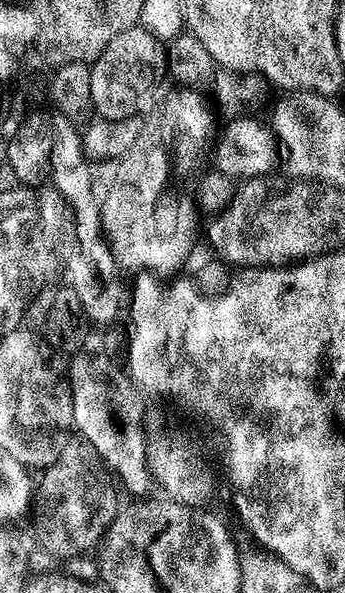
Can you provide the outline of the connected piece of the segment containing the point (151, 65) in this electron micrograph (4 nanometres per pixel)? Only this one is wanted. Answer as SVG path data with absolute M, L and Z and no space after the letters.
M142 27L128 29L92 62L89 74L94 114L102 121L132 121L140 118L144 109L152 107L161 73L163 77L166 69L166 46Z

